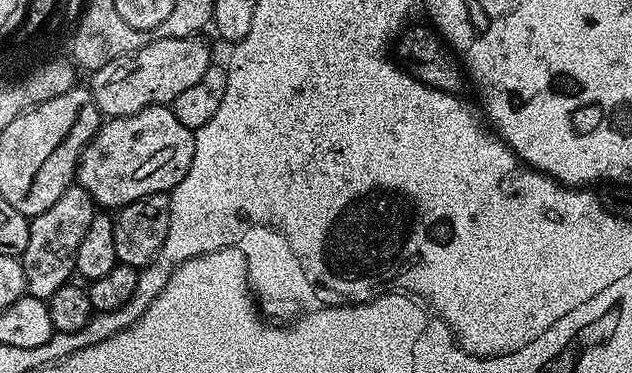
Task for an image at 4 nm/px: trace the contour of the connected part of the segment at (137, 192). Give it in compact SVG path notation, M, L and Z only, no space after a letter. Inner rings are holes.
M151 105L148 109L143 109L128 117L112 117L104 120L99 130L93 135L93 139L79 154L75 181L82 189L89 191L96 206L107 211L118 211L145 195L167 193L174 189L189 171L189 163L193 163L194 150L194 132L189 127L185 127L181 119L177 119L174 108L166 105Z

